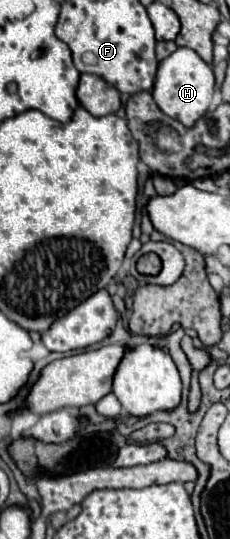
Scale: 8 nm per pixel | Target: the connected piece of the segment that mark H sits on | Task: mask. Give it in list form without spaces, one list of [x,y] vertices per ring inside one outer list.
[[[178,48],[166,60],[160,62],[156,82],[152,88],[152,96],[158,108],[170,116],[178,118],[184,126],[194,126],[208,110],[208,104],[214,94],[214,74],[212,68],[190,48]]]

